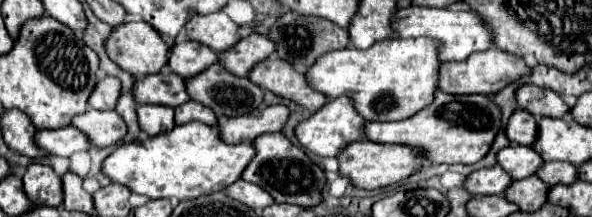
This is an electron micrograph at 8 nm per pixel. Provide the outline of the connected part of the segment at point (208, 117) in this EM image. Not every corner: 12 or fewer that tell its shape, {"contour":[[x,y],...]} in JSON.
{"contour":[[186,101],[176,107],[176,125],[200,121],[216,125],[212,109]]}

